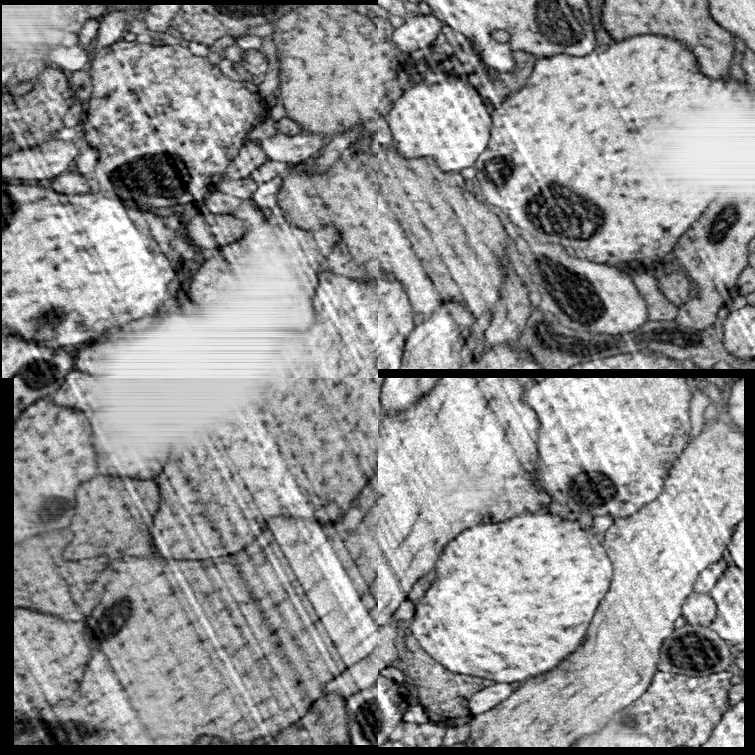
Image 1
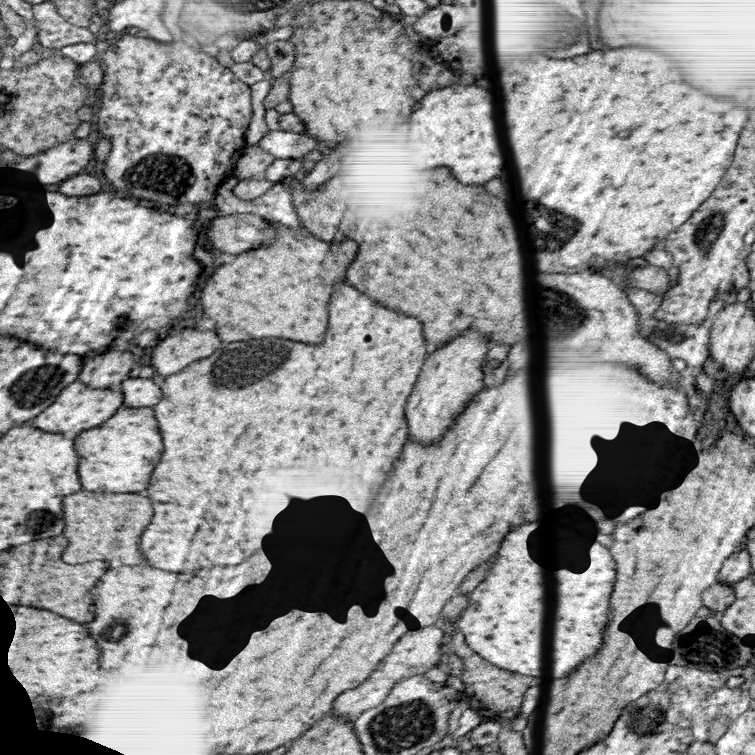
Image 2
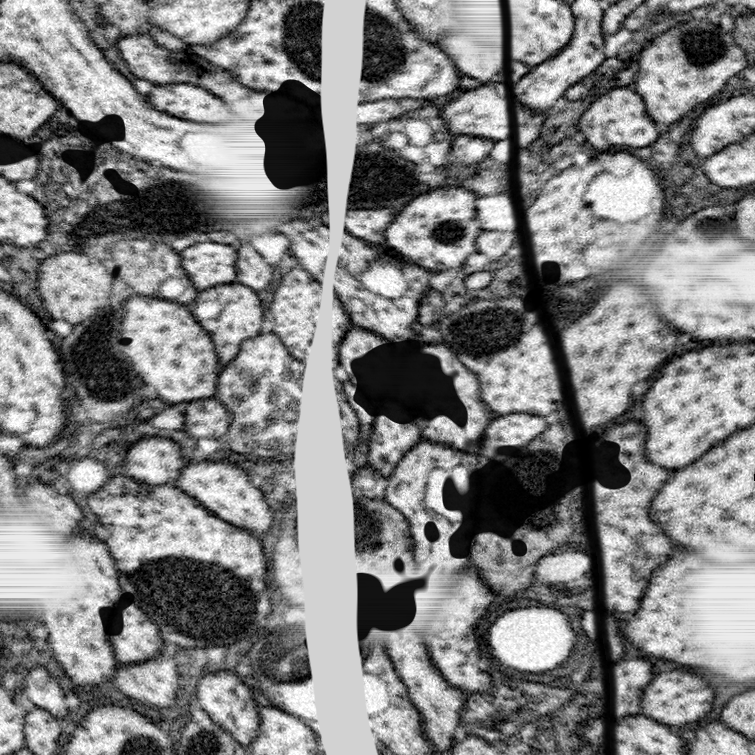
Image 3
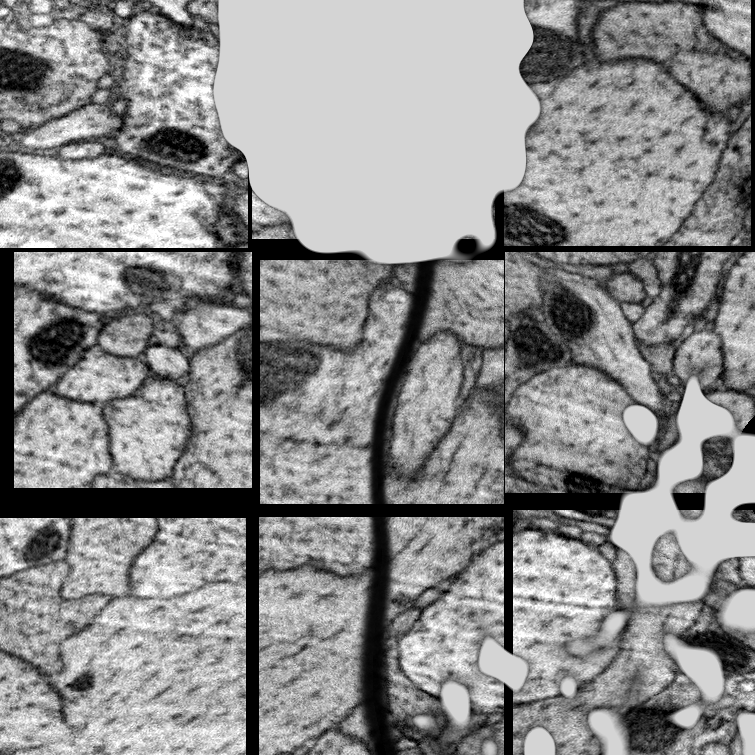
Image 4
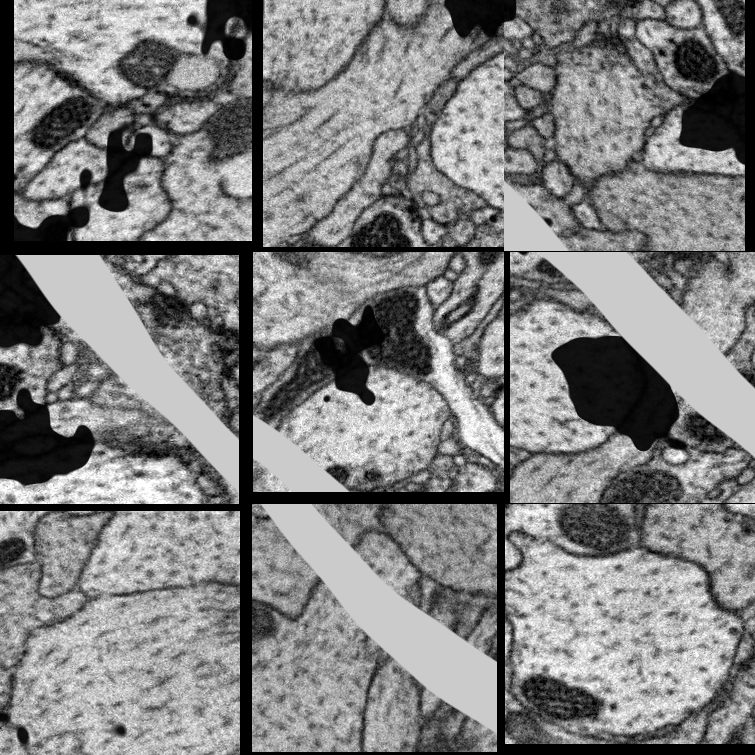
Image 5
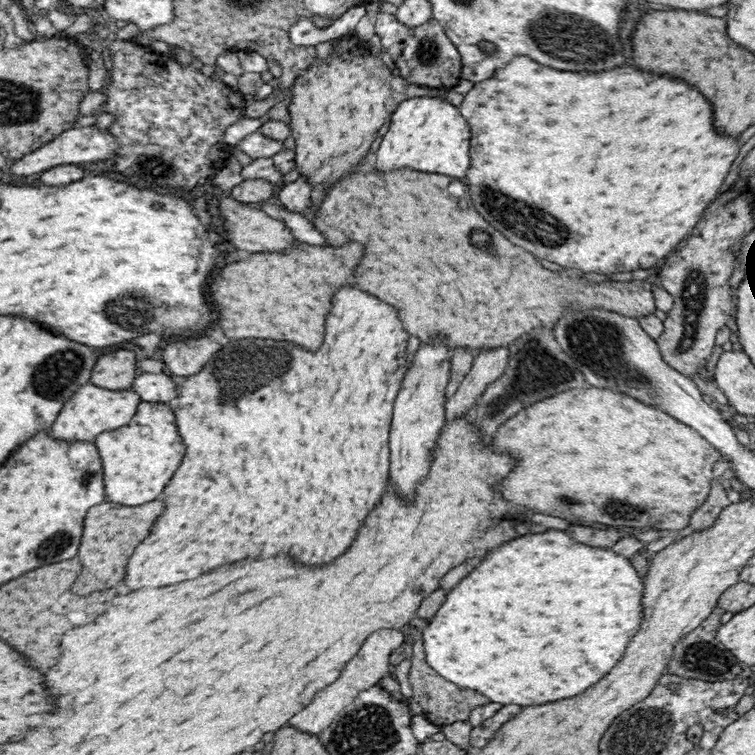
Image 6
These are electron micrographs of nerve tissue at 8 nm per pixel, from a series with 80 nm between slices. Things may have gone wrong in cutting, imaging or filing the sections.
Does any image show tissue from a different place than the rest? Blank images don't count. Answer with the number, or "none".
3

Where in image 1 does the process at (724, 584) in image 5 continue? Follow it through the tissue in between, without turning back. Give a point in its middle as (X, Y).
(682, 13)

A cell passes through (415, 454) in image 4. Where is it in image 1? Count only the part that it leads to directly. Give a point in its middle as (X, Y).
(431, 355)

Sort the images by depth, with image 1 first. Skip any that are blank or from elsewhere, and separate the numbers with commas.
1, 2, 4, 6, 5

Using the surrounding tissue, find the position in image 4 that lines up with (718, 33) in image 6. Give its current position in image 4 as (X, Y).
(691, 22)

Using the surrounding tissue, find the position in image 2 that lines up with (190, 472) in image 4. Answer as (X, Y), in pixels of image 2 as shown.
(164, 485)

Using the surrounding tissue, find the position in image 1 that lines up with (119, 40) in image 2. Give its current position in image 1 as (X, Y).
(114, 45)

